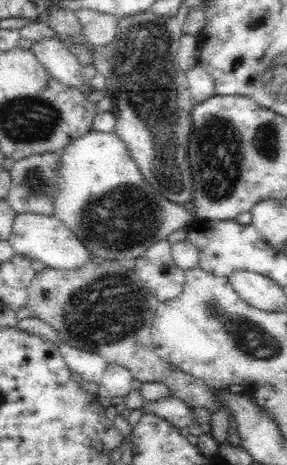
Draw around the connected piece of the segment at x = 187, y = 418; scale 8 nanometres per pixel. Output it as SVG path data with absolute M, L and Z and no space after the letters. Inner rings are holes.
M174 397L168 399L160 399L156 403L144 403L142 412L152 412L160 415L161 418L167 419L172 425L175 425L179 430L183 427L196 427L198 418L194 408L186 405L182 400Z

